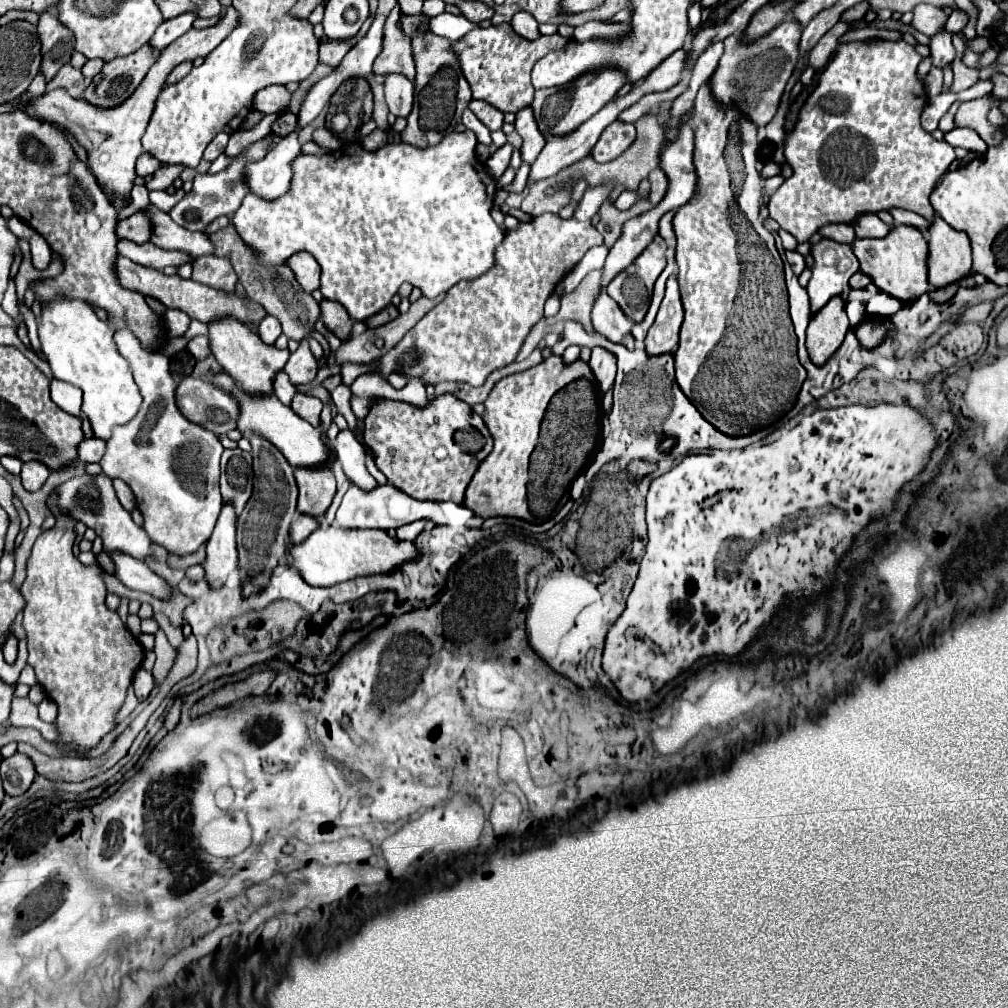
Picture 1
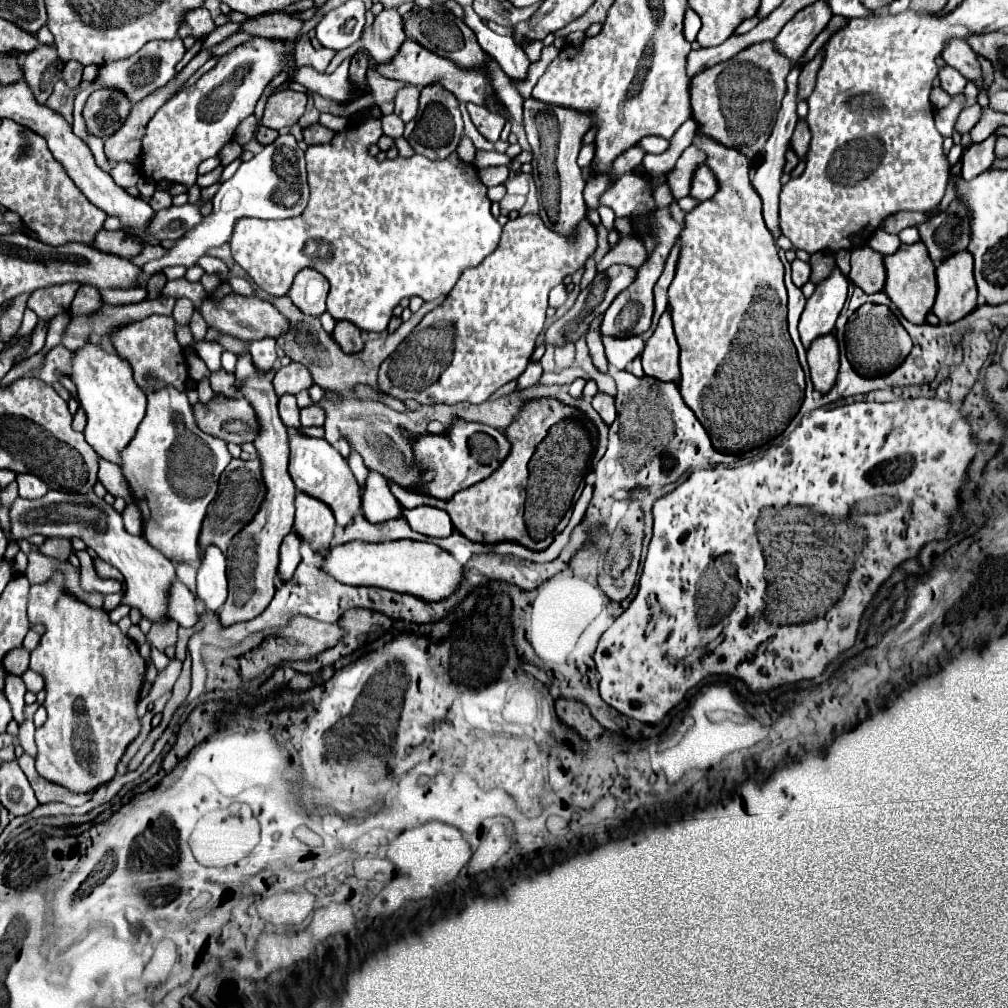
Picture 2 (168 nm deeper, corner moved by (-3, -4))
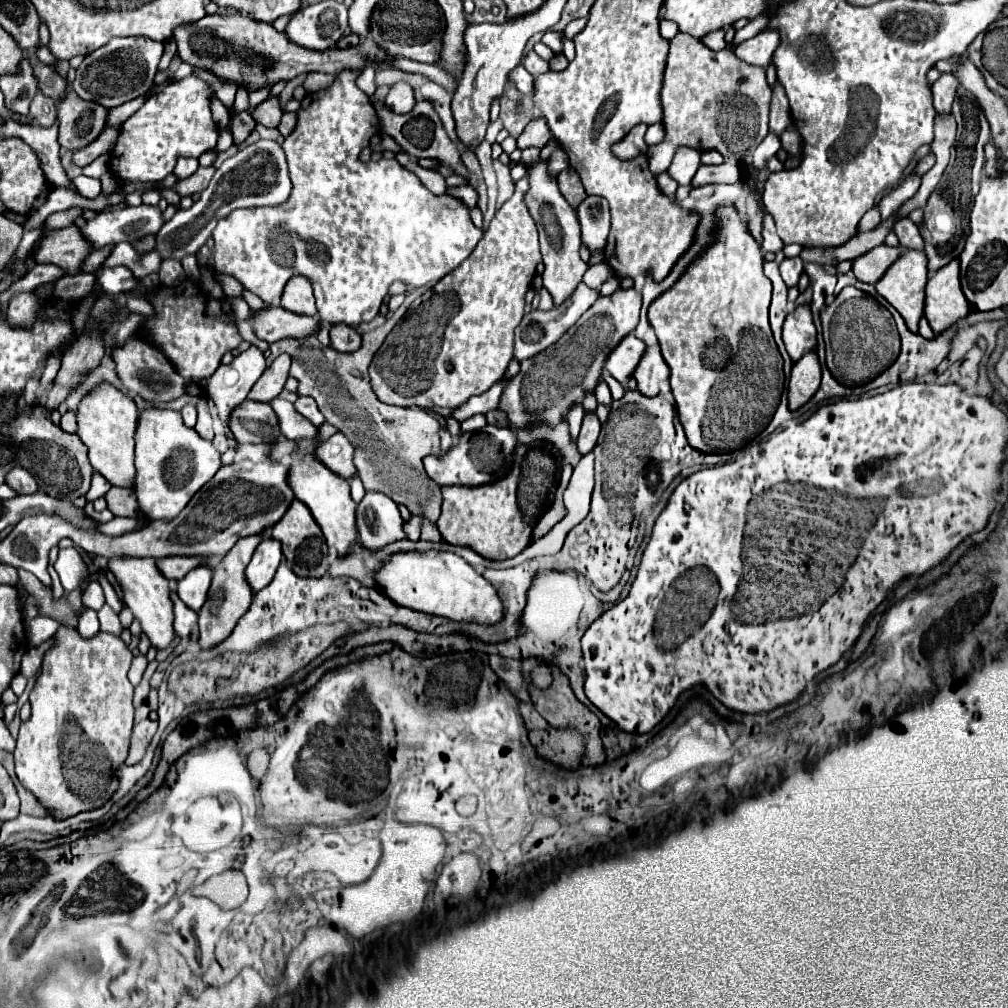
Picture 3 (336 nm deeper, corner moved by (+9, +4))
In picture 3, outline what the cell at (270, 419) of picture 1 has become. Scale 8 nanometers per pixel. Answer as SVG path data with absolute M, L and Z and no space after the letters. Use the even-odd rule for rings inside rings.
M294 451L288 483L290 483L296 499L302 501L310 509L312 517L316 519L316 523L320 525L320 529L324 533L328 547L334 547L340 557L348 555L352 545L358 539L358 535L356 535L358 533L356 531L356 503L350 497L348 481L338 477L336 473L328 471L326 467L322 467L322 463L318 463L318 459L314 459L310 453Z

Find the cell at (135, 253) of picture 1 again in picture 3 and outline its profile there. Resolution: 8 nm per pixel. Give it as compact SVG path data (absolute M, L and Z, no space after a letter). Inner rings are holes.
M216 273L216 279L220 281L220 285L224 289L224 295L228 295L228 297L242 297L244 287L238 281L234 281L234 277L226 277L222 273Z

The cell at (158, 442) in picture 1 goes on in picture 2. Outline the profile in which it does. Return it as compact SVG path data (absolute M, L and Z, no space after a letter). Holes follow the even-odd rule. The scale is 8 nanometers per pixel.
M164 387L148 393L148 411L134 439L120 451L120 469L136 501L146 501L152 513L144 513L144 539L174 563L200 565L200 529L206 509L216 497L220 473L230 463L226 441L204 433L192 415L184 391Z

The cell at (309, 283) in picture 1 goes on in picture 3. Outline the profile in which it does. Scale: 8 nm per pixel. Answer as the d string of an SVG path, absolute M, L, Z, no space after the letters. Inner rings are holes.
M292 277L284 287L280 307L298 315L316 315L310 281L306 281L306 277Z

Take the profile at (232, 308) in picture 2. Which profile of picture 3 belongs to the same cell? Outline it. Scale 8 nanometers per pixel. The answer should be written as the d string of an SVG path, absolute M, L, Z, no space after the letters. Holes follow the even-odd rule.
M270 307L266 311L256 311L250 323L256 335L268 343L276 343L280 339L304 339L308 335L314 335L318 329L316 323L314 327L308 327L300 315L284 311L282 307Z

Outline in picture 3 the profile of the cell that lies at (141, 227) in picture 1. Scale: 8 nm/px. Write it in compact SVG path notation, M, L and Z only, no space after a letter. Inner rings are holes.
M68 225L64 229L48 231L42 241L34 243L28 257L32 257L36 263L54 263L66 269L70 275L76 275L80 273L80 263L90 251L92 249L80 235L78 227Z

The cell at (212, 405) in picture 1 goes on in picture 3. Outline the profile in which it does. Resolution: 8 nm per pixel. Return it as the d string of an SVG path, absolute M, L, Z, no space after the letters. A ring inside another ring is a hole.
M250 399L234 409L230 417L230 429L238 443L262 443L266 447L274 445L282 435L278 431L278 415L270 403L258 403Z

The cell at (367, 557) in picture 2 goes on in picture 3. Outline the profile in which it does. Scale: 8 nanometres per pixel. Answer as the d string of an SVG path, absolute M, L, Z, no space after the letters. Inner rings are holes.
M448 551L396 553L376 573L376 581L394 603L428 615L478 625L496 625L504 617L504 605L500 601L498 591L480 573L476 573L462 557Z

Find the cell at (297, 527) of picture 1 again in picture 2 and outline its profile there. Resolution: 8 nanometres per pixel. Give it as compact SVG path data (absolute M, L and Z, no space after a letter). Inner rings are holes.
M292 531L290 535L286 535L282 549L280 549L280 567L278 573L282 575L282 579L290 579L300 563L300 543L302 539L298 539L298 535Z

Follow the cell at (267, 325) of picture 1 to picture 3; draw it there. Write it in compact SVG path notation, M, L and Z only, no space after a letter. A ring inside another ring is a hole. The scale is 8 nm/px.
M250 347L248 351L234 357L230 365L220 365L214 375L208 379L208 397L212 397L218 417L224 423L226 437L230 439L230 445L236 447L234 435L228 427L228 419L232 411L248 397L252 385L260 379L260 375L266 369L266 359L258 347Z

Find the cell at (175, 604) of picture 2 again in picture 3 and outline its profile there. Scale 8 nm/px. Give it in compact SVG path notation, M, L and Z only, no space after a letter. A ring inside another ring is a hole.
M172 593L172 601L174 601L174 615L176 615L176 619L174 619L176 635L178 635L180 639L194 637L194 623L196 623L196 619L198 619L198 615L196 615L190 607L186 607L186 605L178 599L176 593Z

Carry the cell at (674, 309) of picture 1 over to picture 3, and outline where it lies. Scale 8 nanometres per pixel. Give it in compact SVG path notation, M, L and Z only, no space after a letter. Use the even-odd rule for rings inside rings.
M658 345L646 349L646 355L642 357L642 361L634 373L634 379L636 379L638 391L642 395L646 395L646 397L658 395L660 383L668 379L668 367L660 355Z

